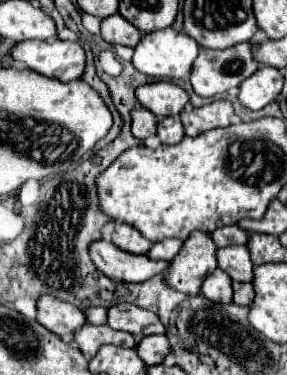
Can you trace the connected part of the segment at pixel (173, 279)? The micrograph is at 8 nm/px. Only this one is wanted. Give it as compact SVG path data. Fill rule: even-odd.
M193 231L165 271L165 283L185 295L199 295L203 279L217 269L215 243L203 231Z

